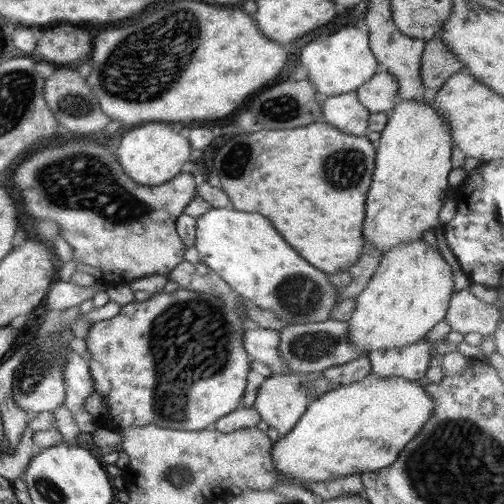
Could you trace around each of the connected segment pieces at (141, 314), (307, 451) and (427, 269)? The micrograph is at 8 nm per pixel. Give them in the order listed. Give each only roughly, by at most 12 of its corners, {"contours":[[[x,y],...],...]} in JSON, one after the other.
{"contours":[[[154,293],[85,339],[100,428],[200,431],[251,369],[240,309]],[[371,372],[272,444],[282,479],[390,466],[433,400]],[[423,238],[380,259],[347,320],[392,350],[445,320],[452,272]]]}

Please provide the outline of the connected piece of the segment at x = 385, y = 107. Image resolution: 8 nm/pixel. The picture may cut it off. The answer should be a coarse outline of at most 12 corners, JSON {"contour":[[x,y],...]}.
{"contour":[[379,69],[355,91],[370,114],[389,114],[396,77]]}

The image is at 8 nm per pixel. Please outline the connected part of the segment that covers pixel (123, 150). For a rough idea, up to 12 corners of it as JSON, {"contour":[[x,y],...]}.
{"contour":[[166,124],[122,138],[118,162],[160,186],[190,162],[190,144]]}

